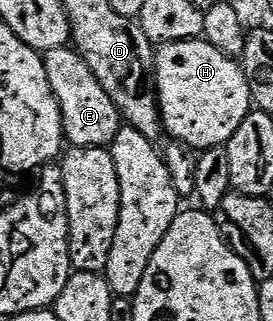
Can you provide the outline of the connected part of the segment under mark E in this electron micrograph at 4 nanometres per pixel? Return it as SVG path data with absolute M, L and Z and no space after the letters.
M68 45L46 52L43 64L45 73L49 73L49 85L59 102L66 142L72 147L110 148L119 132L121 116L83 56L74 46Z

